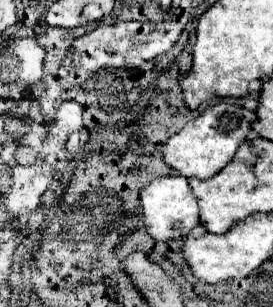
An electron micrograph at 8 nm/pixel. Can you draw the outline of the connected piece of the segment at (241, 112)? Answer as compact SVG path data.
M216 103L208 107L200 117L190 121L180 133L170 137L170 141L164 145L162 157L172 169L176 169L180 175L188 179L190 177L210 179L228 165L238 145L242 145L248 139L254 121L256 121L254 111L230 103Z

